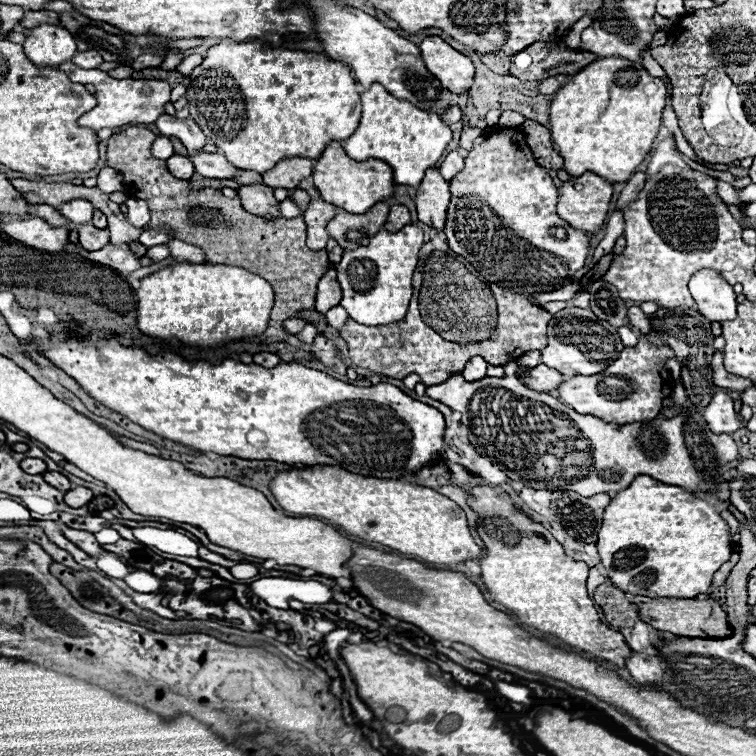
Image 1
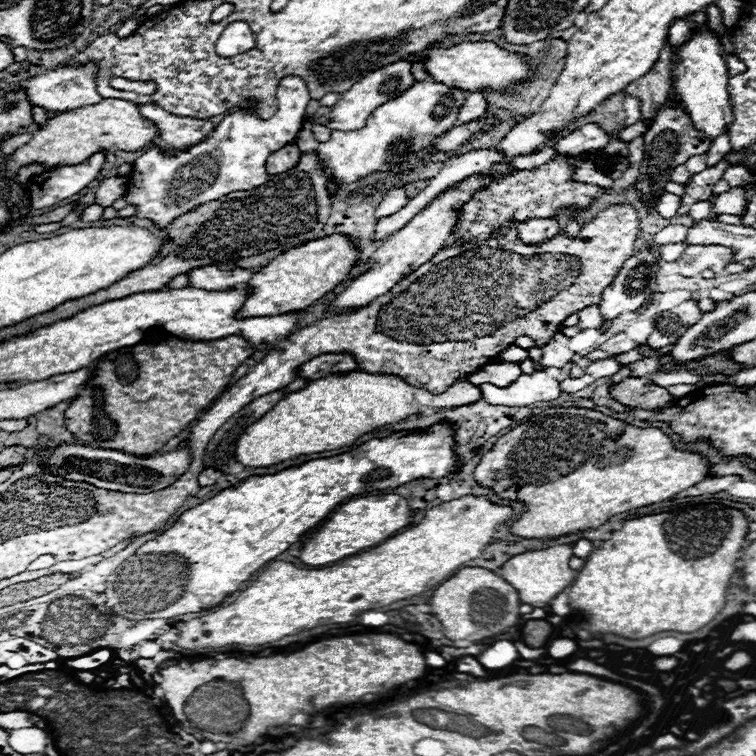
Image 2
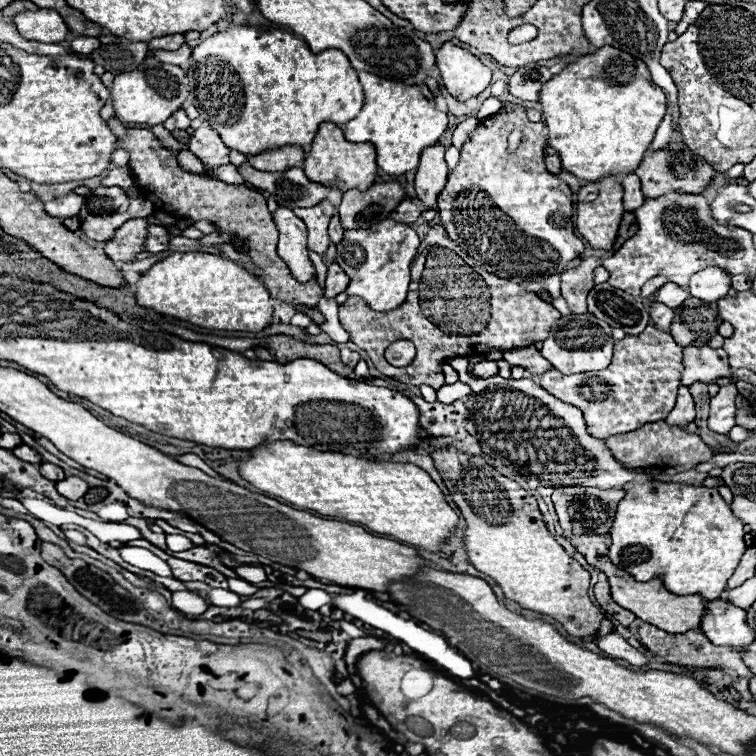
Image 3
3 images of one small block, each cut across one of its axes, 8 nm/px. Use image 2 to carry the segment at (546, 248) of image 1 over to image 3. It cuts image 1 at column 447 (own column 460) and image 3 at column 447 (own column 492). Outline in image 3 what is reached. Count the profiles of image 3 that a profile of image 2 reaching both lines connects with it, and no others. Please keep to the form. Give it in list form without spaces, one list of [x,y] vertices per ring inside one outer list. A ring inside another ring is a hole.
[[[502,102],[502,108],[496,114],[480,120],[480,124],[472,130],[470,138],[462,146],[458,166],[448,174],[448,182],[438,196],[438,212],[448,238],[458,242],[462,250],[466,250],[476,260],[476,266],[482,266],[500,278],[530,280],[532,276],[550,276],[554,272],[562,272],[570,260],[584,252],[584,242],[574,234],[574,224],[568,220],[574,212],[572,190],[566,182],[546,170],[542,156],[546,140],[542,130],[544,124],[530,122],[524,106]],[[516,128],[524,132],[524,140],[512,154],[508,154],[508,134]],[[516,252],[528,258],[504,260],[504,256],[512,256]]]

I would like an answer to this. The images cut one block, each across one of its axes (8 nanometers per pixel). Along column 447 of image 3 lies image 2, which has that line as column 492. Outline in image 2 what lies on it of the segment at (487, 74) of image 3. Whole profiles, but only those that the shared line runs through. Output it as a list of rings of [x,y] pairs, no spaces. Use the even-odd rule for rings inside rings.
[[[460,42],[450,48],[430,46],[428,54],[424,56],[424,68],[432,80],[458,86],[460,90],[476,92],[476,90],[502,90],[524,76],[528,76],[528,62],[520,54],[506,52],[498,48],[494,42]]]

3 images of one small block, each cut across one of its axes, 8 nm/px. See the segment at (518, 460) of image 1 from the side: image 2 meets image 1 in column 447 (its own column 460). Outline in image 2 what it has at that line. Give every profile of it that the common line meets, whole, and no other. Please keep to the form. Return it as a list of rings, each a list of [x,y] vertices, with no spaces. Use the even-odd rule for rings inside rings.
[[[330,374],[308,382],[302,390],[286,394],[268,414],[248,426],[236,444],[236,460],[244,466],[260,468],[300,454],[352,446],[354,440],[362,434],[386,424],[400,422],[408,414],[418,414],[422,406],[430,406],[434,410],[446,406],[464,406],[468,402],[476,402],[480,396],[480,388],[468,380],[454,382],[450,390],[442,394],[432,394],[390,374]]]

